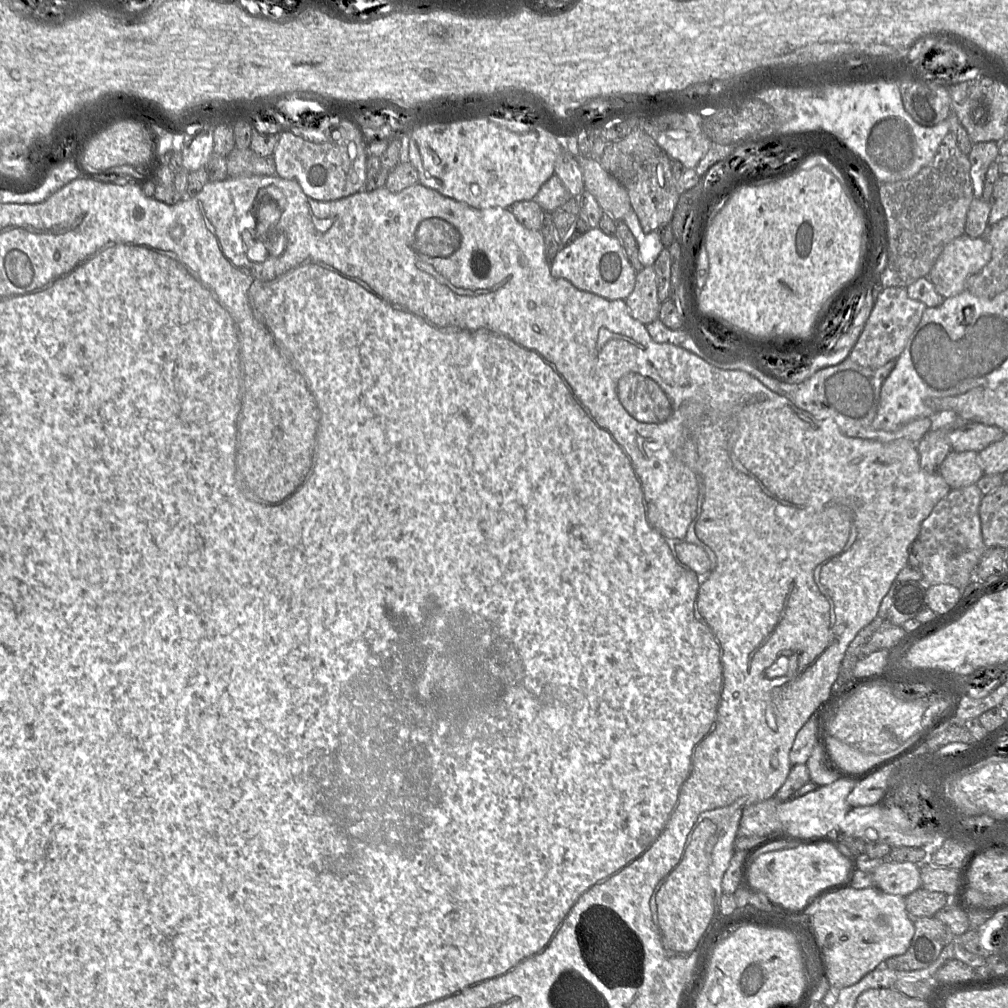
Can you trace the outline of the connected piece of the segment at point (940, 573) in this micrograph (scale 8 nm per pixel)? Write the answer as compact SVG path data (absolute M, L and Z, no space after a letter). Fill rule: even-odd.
M976 484L952 489L922 522L919 536L909 548L908 563L919 566L927 586L950 584L965 589L986 551L982 539L979 506L983 494Z

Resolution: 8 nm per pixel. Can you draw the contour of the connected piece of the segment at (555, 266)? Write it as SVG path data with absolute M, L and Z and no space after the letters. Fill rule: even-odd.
M599 227L591 228L580 237L573 237L569 244L560 248L551 261L551 274L563 278L577 289L591 292L607 300L625 300L633 291L637 272L632 267L620 241L614 235L605 234Z

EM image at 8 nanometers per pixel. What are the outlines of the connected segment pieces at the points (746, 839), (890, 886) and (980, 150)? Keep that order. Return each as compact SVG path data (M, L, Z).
M775 796L755 803L743 811L734 840L734 853L788 833L778 818L779 802Z
M885 860L872 873L873 887L889 894L906 897L921 888L920 866L911 862Z
M995 141L973 143L968 159L974 196L981 198L986 171L989 165L999 158L999 149Z

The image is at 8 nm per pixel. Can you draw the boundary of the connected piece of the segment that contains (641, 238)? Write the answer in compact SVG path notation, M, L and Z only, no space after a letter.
M633 210L627 212L624 223L632 232L639 249L639 258L644 267L653 267L658 256L664 249L656 231L645 233Z

